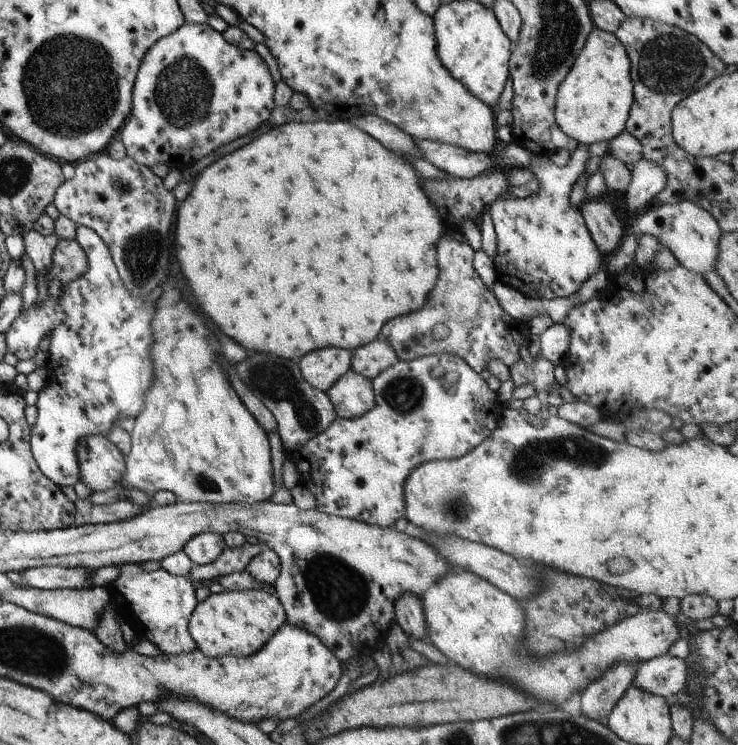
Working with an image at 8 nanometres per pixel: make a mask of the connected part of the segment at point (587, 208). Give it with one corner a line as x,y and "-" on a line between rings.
606,196
593,201
582,202
579,211
586,229
597,250
607,259
618,248
625,236
617,216
613,214
613,206

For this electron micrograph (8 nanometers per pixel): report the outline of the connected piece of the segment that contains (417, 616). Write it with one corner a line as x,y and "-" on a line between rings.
401,593
394,600
394,620
409,641
424,640
425,625
420,599
413,593

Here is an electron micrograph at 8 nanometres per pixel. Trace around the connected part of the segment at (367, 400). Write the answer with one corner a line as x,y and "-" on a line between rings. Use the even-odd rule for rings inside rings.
346,371
327,391
336,417
361,417
374,406
373,381
354,371

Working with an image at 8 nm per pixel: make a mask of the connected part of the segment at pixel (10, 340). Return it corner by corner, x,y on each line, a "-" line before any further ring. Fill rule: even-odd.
82,225
77,226
76,236
74,240
78,243
78,246
83,250
87,260
87,271
77,279
69,282
65,287
62,286
62,292
59,299
53,299
51,296
49,300
44,302
37,308
30,306
27,311
20,313
13,323
8,327
5,333
5,349
6,352
11,353
17,361
27,361
32,359
38,349
38,343
46,333
50,334
50,349
49,349
49,384
37,393
37,402
35,402
35,408
37,409
37,420
35,424
30,428
30,452
33,460
37,463
38,469
43,473
53,484
58,487
61,486
73,486
79,481
78,464
76,459
75,448
76,444
83,438
89,435
103,435
106,436
113,423
118,424
120,417
137,417
141,411
143,405
144,393
150,389
151,384
151,370
152,363
148,356
148,351
152,342
152,333
150,330
150,321
153,315
154,302
145,303
145,297
137,297
131,295
121,283
119,279
116,267
112,262
110,253
107,246
103,243
103,240
93,230

